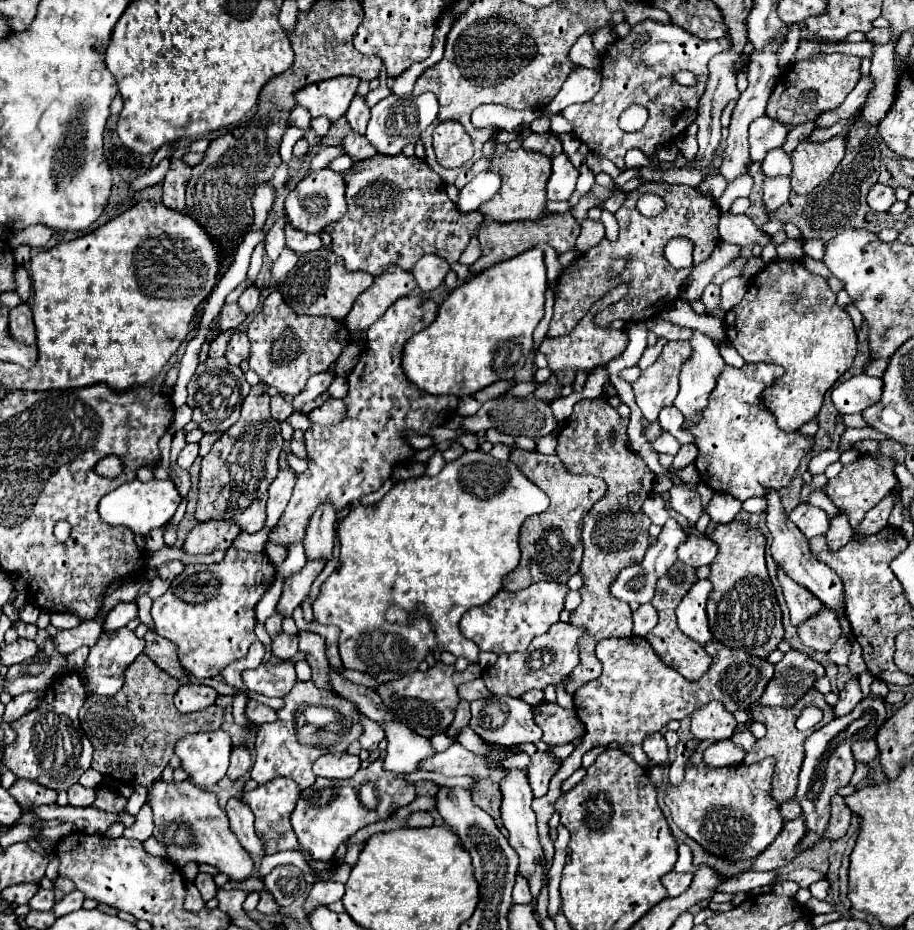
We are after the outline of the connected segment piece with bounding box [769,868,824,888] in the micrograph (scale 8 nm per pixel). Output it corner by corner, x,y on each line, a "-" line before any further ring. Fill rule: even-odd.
803,868
788,874
779,874
778,880
769,885
774,887
774,885
778,882
791,880
796,882
800,888
808,888
812,883
822,880
823,878
824,876
821,873
815,870
808,870
807,868

